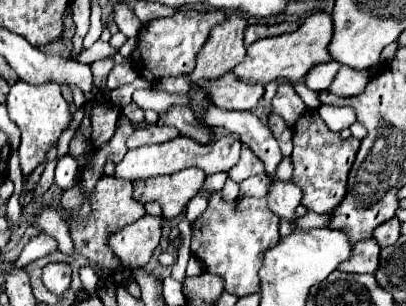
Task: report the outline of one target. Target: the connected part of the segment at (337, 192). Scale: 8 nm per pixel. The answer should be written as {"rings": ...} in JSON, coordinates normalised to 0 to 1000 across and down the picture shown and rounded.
{"rings":[[[756,356],[741,389],[722,408],[722,598],[746,624],[746,670],[776,696],[815,696],[855,631],[855,578],[860,552],[874,526],[884,454],[860,448],[840,454],[835,435],[820,435],[800,395],[791,395],[786,369]]]}

